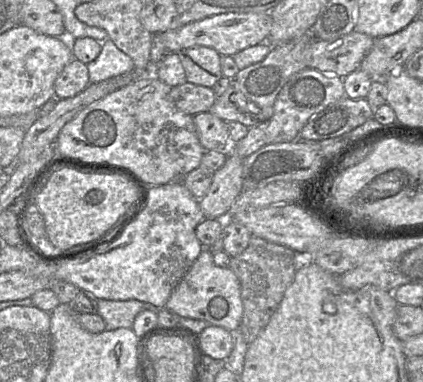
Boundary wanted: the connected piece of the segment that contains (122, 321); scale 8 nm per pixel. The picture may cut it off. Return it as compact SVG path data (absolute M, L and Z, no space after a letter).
M98 299L97 301L97 314L103 318L107 331L118 328L132 329L135 317L146 309L156 313L160 310L135 299L124 301Z

